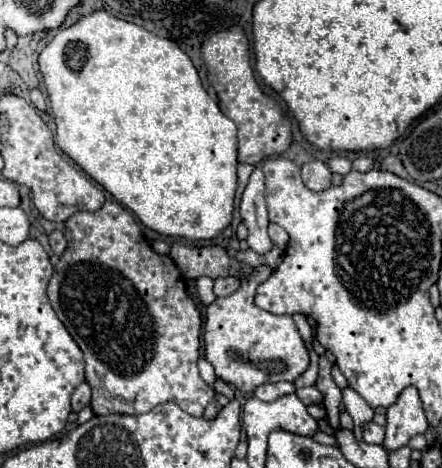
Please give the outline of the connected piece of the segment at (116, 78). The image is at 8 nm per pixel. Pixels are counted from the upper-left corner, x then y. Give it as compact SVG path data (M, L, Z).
M99 10L91 16L83 16L77 24L73 24L67 30L59 30L57 36L43 48L39 54L39 68L45 76L47 94L51 100L51 110L57 126L55 142L57 146L73 160L77 162L95 182L99 182L119 204L129 208L147 228L173 238L185 238L189 242L197 240L213 240L219 236L233 218L233 202L235 202L235 190L237 190L237 152L239 152L239 140L237 140L237 124L229 120L217 106L217 102L205 92L201 86L199 74L195 66L191 64L189 56L171 40L159 38L145 28L125 22L121 18L111 16L105 10Z

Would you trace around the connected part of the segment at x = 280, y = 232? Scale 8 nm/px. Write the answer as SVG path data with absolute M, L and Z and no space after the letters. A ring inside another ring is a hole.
M269 224L269 236L271 236L271 242L273 242L275 246L279 246L281 250L287 248L289 234L287 234L281 226L277 226L277 224Z

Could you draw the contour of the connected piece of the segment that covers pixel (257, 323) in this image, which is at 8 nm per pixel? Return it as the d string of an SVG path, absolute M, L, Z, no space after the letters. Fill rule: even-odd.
M261 264L253 268L253 272L241 280L241 286L235 294L227 298L217 298L213 304L207 306L207 316L205 316L205 328L203 328L203 342L205 342L205 360L213 364L217 378L221 378L227 384L237 386L241 392L253 392L261 384L271 384L271 382L295 382L307 368L309 368L309 348L305 340L301 338L295 322L291 316L277 316L271 314L255 304L255 292L257 286L263 284L275 272L271 266Z

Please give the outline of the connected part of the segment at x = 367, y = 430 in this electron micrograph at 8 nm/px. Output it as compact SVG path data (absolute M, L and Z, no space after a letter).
M369 422L363 428L363 440L367 444L383 444L383 440L385 440L385 428L383 426L377 426L375 422Z

